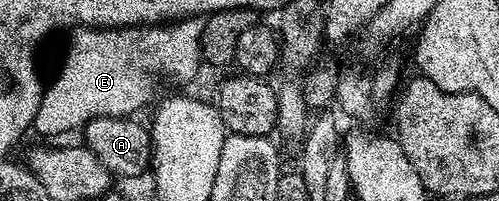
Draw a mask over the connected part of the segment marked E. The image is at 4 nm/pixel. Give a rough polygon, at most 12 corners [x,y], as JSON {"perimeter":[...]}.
{"perimeter":[[203,22],[78,27],[32,130],[132,116],[203,67]]}

